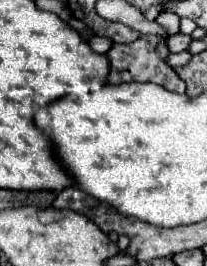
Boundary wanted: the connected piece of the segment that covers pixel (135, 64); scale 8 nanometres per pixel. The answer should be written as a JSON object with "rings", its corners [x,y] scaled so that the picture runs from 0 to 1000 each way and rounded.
{"rings":[[[681,132],[671,154],[623,169],[546,169],[517,199],[536,229],[536,274],[527,274],[527,320],[585,320],[585,312],[749,312],[778,320],[807,342],[836,350],[894,350],[894,320],[865,297],[865,282],[797,237],[797,214],[816,207],[816,184],[797,177],[797,147],[758,132]]]}

